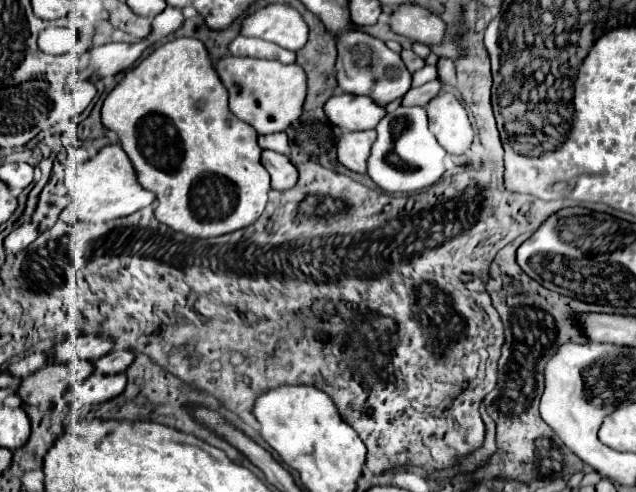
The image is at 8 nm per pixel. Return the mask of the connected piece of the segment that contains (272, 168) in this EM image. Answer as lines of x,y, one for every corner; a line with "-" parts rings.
263,150
261,164
271,174
271,188
287,190
287,188
295,186
299,174
297,174
297,168
291,164
291,160
285,154
279,154
273,150

